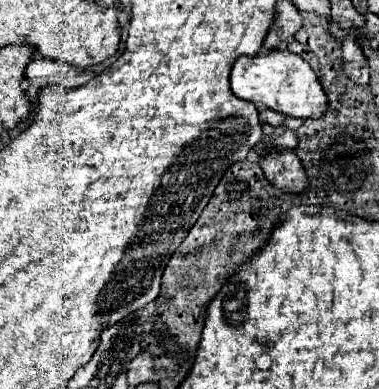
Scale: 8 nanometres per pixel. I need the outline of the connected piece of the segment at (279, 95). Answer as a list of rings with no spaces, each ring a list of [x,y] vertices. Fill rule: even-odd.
[[[271,50],[269,54],[239,56],[231,68],[231,90],[261,108],[271,108],[295,118],[317,118],[327,108],[327,96],[311,66],[291,50]]]

